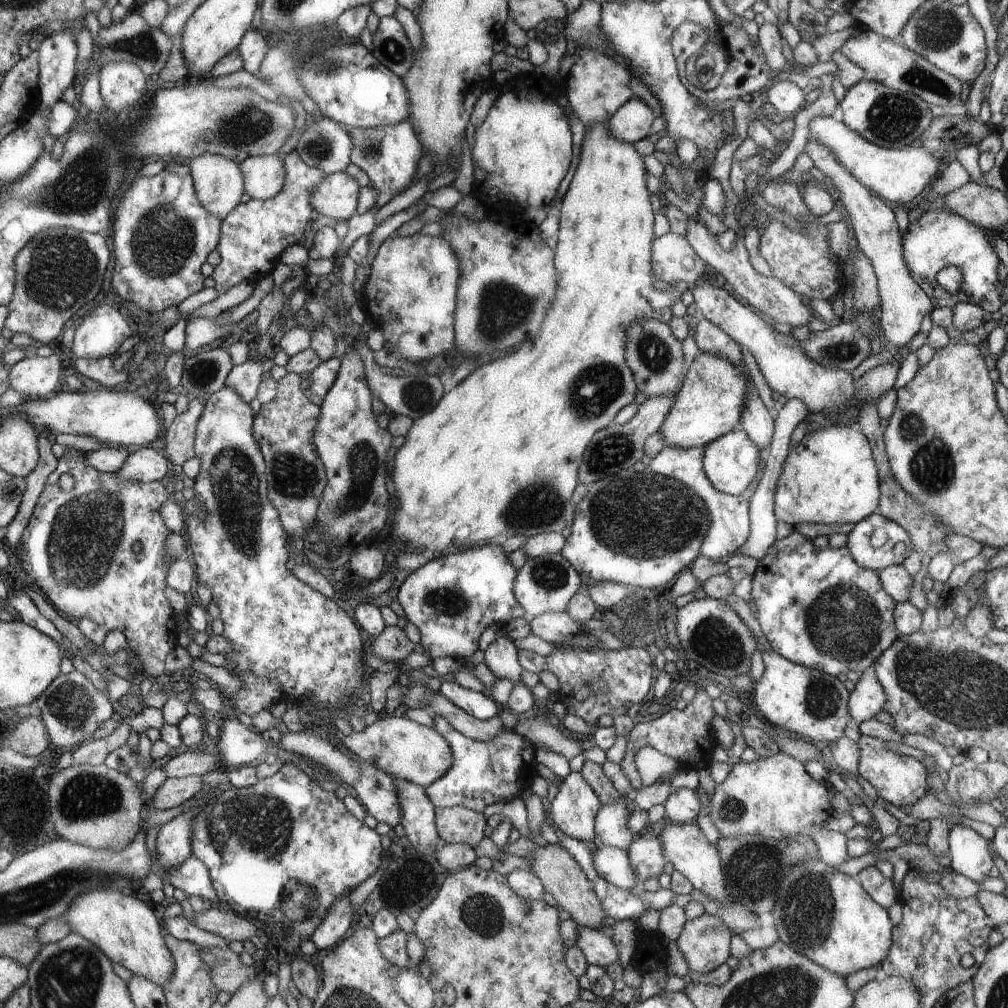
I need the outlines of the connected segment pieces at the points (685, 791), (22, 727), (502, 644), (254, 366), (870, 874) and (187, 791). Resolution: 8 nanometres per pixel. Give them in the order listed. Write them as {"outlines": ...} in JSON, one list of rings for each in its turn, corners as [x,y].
{"outlines":[[[[680,788],[670,794],[666,802],[663,802],[665,814],[673,823],[695,822],[700,810],[700,800],[694,791],[688,788]]],[[[36,716],[20,718],[20,724],[16,726],[17,740],[12,748],[22,756],[42,754],[50,746],[47,728],[44,728],[45,724],[42,724],[42,721]]],[[[507,634],[489,644],[484,658],[484,663],[496,678],[507,679],[512,684],[521,682],[523,665],[519,661],[519,650]]],[[[250,358],[240,366],[233,366],[224,386],[234,388],[246,402],[252,402],[259,392],[260,383],[267,376],[268,362]]],[[[876,865],[864,868],[856,876],[859,882],[867,889],[867,893],[871,895],[876,902],[884,907],[890,907],[896,904],[898,900],[898,886],[891,878],[886,878]]],[[[201,776],[168,778],[154,794],[150,807],[156,810],[176,808],[192,798],[194,794],[198,794],[198,790],[202,790]]]]}

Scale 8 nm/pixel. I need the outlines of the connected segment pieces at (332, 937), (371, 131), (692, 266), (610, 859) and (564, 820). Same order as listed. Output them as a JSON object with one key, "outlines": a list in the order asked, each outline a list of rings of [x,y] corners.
{"outlines":[[[[344,894],[332,906],[323,924],[310,937],[317,953],[335,948],[336,944],[344,938],[350,924],[352,924],[352,904],[350,904],[350,895]]],[[[404,120],[394,126],[349,129],[348,134],[352,138],[352,162],[367,174],[378,190],[378,206],[384,206],[417,181],[418,162],[425,152],[411,122]]],[[[672,232],[656,238],[652,262],[656,280],[672,284],[695,284],[706,270],[706,263],[694,254],[688,239]]],[[[596,844],[594,868],[596,872],[612,886],[631,890],[638,884],[638,876],[630,864],[630,856],[626,850],[618,847]]],[[[570,771],[562,778],[554,800],[548,802],[548,819],[560,834],[594,842],[594,816],[600,810],[601,801],[598,797],[580,771]]]]}

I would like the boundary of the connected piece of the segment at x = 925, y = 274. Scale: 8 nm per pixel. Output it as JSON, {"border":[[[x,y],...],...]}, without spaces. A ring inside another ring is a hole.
{"border":[[[934,208],[932,212],[928,210],[910,223],[905,233],[904,254],[907,265],[928,298],[932,298],[932,302],[936,302],[939,308],[954,308],[963,302],[980,306],[985,313],[992,314],[1002,306],[1004,301],[1001,296],[1005,289],[996,273],[999,258],[990,244],[990,236],[993,235],[996,234],[950,212],[950,208]],[[947,266],[957,266],[962,270],[962,284],[958,294],[952,294],[938,282],[938,274]]]}

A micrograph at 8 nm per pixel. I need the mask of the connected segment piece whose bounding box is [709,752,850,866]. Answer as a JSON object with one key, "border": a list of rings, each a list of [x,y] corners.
{"border":[[[778,752],[768,758],[759,757],[752,762],[740,761],[732,766],[732,770],[726,779],[715,786],[715,792],[709,805],[709,814],[713,824],[716,826],[720,838],[736,838],[747,835],[758,835],[774,840],[786,840],[795,836],[812,838],[821,854],[821,860],[830,866],[838,866],[846,862],[850,857],[846,851],[847,836],[837,831],[831,831],[824,827],[824,822],[830,816],[836,814],[830,805],[828,788],[831,784],[826,780],[816,782],[806,769],[805,763],[799,759],[792,758],[791,755]]]}

